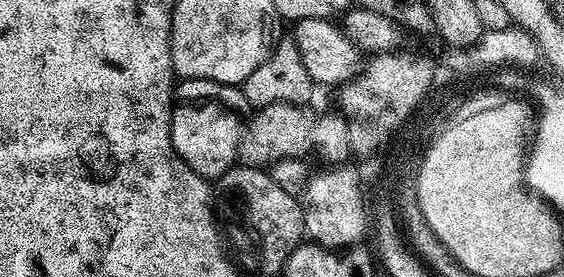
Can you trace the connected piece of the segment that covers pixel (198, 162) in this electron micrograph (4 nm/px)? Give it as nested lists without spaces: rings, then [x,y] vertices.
[[[199,78],[181,79],[174,87],[174,100],[177,105],[172,109],[172,120],[170,121],[172,149],[182,157],[184,164],[188,164],[188,168],[192,168],[194,174],[207,180],[218,179],[221,174],[228,172],[238,162],[240,140],[242,133],[246,131],[246,123],[252,107],[248,104],[248,100],[244,100],[239,87],[225,86],[219,82]]]

